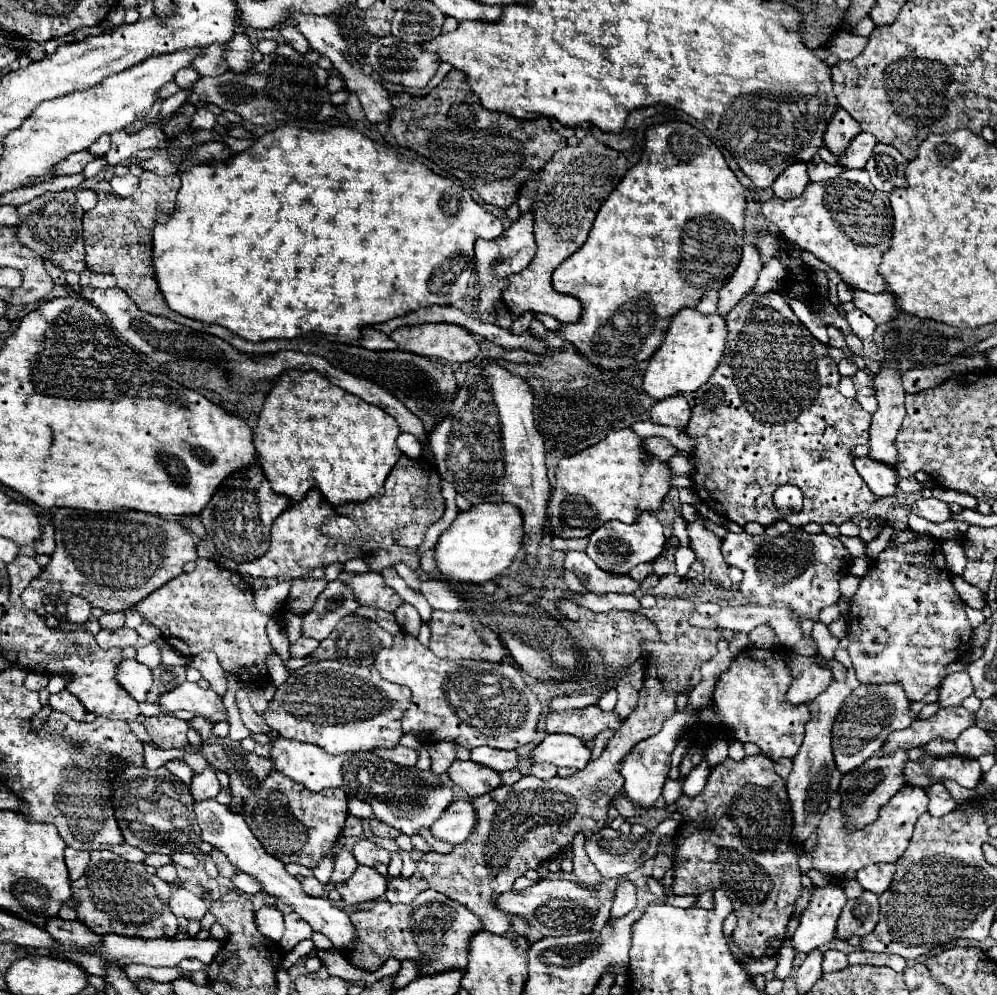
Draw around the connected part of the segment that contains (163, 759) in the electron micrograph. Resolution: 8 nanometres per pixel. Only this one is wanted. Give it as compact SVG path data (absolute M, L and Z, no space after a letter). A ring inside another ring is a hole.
M145 743L145 765L149 765L151 769L157 769L161 765L165 765L169 759L177 759L177 757L183 757L185 751L159 751L151 745Z

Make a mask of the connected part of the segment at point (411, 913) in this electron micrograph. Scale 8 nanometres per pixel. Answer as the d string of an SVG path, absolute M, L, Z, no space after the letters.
M431 889L419 893L409 905L377 901L373 909L353 911L349 917L357 931L357 939L353 949L347 951L347 961L367 971L377 971L389 957L399 961L409 959L409 955L413 955L409 947L411 941L421 941L419 951L415 951L415 959L419 957L419 975L463 969L467 967L467 939L473 931L481 929L481 921L471 911Z

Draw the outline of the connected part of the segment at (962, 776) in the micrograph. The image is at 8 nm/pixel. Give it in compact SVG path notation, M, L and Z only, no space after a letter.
M923 749L921 767L931 783L943 783L945 779L957 781L965 789L975 789L981 781L981 767L975 759L965 759L959 755L935 757Z

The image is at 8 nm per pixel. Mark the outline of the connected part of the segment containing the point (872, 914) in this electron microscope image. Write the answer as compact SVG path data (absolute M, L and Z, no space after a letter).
M863 891L861 897L849 899L837 923L837 939L849 939L853 935L867 935L875 929L879 919L879 897L871 891Z

